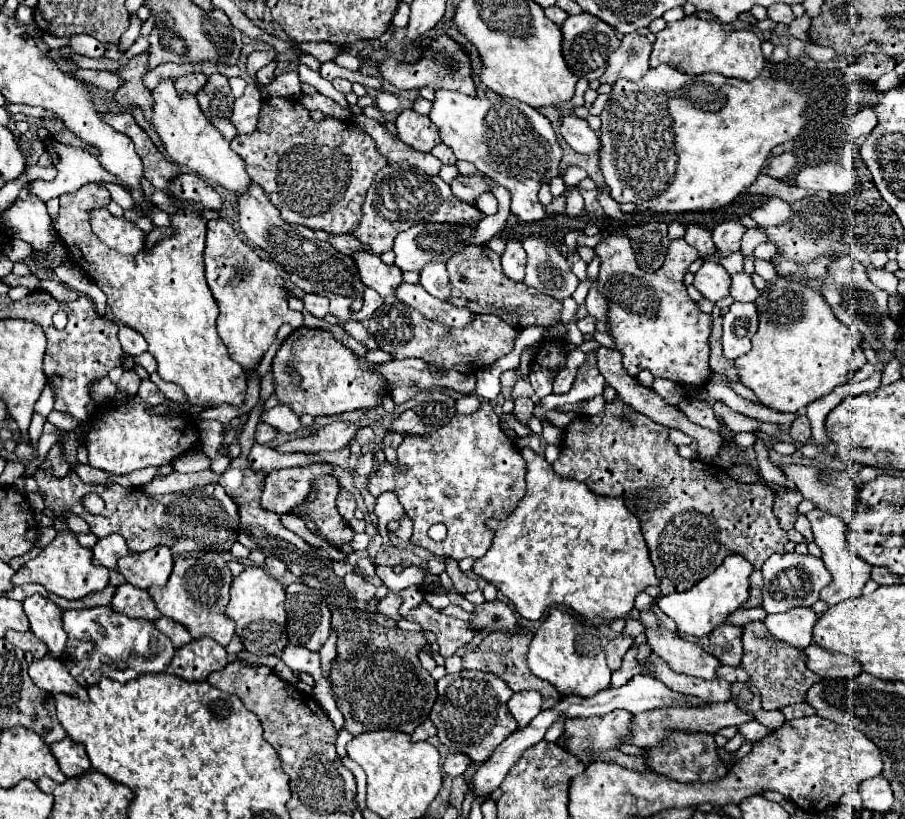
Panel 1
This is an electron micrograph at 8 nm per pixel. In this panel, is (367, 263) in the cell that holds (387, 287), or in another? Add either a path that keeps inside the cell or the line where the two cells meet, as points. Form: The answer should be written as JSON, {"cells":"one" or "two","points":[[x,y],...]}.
{"cells":"one","points":[[376,277]]}

